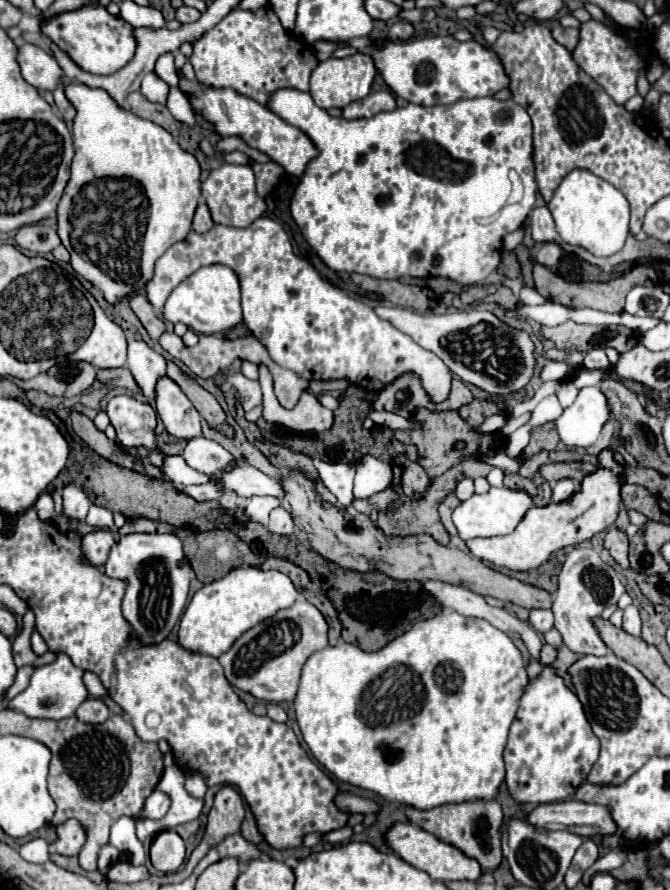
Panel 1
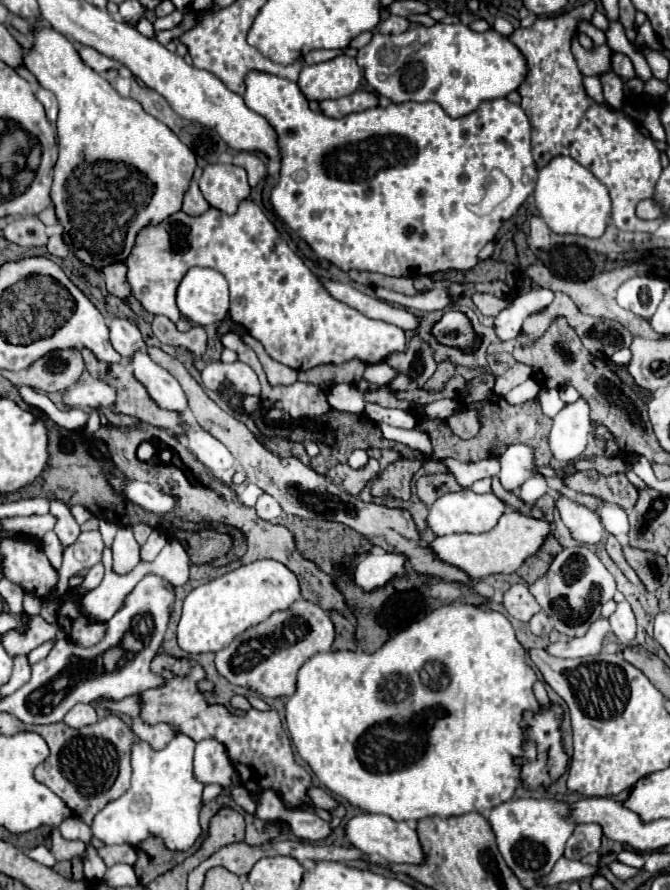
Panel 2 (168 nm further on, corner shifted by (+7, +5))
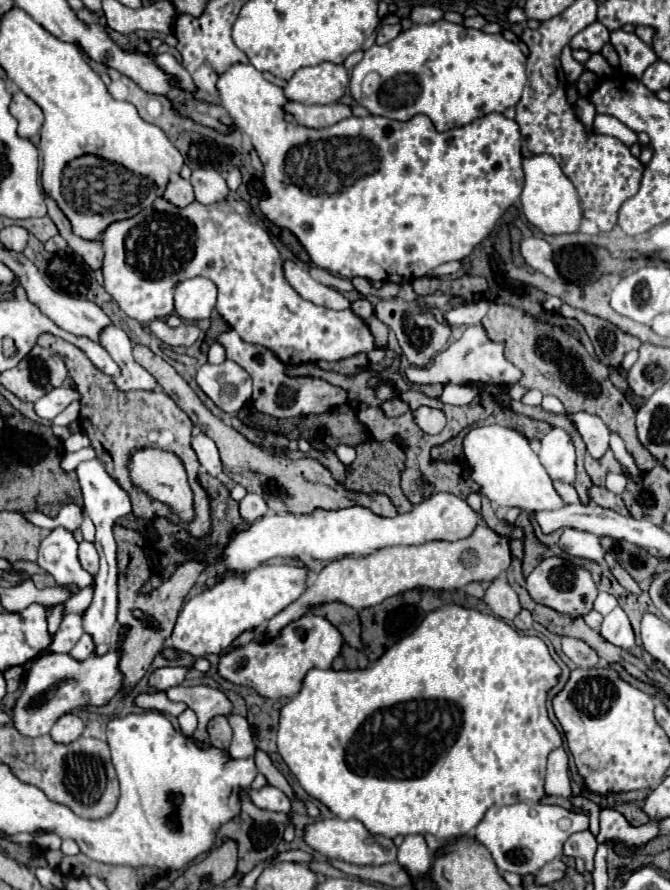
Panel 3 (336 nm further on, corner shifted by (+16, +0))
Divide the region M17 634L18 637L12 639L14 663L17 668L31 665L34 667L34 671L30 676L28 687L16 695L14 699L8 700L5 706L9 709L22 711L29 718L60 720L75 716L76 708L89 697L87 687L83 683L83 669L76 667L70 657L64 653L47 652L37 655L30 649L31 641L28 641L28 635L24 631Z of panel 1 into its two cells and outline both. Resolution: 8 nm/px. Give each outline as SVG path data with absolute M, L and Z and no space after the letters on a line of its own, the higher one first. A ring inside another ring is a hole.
M22 631L17 633L18 637L12 639L13 642L13 660L16 667L25 667L31 665L31 667L38 668L56 660L56 654L47 652L43 655L37 655L30 649L30 642L28 641L28 635Z
M64 653L56 654L56 660L42 667L34 668L28 687L14 699L8 700L5 706L9 709L22 711L29 718L60 720L75 716L76 708L89 697L87 687L83 683L83 669L72 663Z

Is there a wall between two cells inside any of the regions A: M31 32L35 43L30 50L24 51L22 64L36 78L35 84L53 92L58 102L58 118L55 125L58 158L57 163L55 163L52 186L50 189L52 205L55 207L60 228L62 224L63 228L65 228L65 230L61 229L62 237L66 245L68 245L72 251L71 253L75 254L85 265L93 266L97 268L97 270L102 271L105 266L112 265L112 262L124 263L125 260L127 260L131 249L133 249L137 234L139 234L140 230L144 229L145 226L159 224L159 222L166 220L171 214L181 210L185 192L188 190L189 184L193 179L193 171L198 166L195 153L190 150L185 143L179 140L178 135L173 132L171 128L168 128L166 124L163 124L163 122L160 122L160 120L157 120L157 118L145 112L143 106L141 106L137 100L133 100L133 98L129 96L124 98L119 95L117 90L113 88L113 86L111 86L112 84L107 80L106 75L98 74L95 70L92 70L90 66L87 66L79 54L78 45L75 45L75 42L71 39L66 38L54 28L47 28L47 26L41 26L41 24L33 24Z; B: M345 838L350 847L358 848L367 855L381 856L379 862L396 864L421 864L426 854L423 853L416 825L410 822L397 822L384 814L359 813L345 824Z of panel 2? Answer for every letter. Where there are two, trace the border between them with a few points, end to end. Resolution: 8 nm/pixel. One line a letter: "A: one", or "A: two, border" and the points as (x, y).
A: one
B: one

